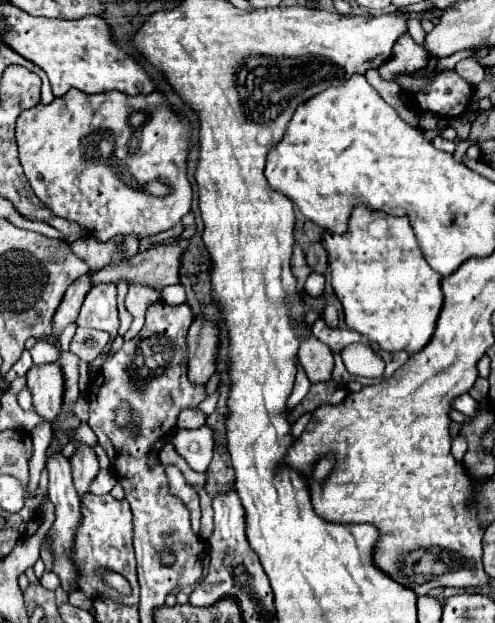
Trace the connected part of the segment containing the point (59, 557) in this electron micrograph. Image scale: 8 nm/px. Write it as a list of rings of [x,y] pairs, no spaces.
[[[62,453],[48,455],[46,469],[48,469],[48,475],[50,475],[48,495],[50,495],[50,501],[56,505],[56,521],[50,529],[50,535],[54,539],[54,573],[60,577],[62,587],[68,593],[72,593],[74,589],[78,589],[78,585],[76,585],[76,567],[72,565],[72,559],[70,559],[68,551],[72,547],[72,539],[74,539],[74,533],[76,533],[76,527],[78,527],[78,521],[80,521],[80,501],[78,501],[78,493],[76,493],[74,483],[72,483],[70,461]]]

